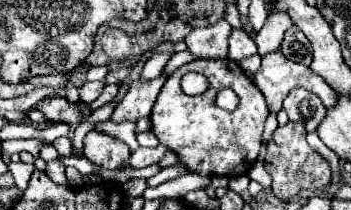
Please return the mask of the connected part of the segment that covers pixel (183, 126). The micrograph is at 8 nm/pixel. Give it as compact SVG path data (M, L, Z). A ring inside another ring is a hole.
M197 59L169 75L151 111L151 131L161 145L165 145L169 151L177 155L179 165L183 165L189 173L197 173L203 177L211 175L237 177L249 173L249 169L257 161L261 149L261 133L267 115L269 109L265 105L263 93L255 87L251 77L235 61ZM189 71L197 71L207 77L209 89L203 95L189 97L181 91L179 81ZM223 87L229 87L237 93L239 105L235 111L225 111L215 105L215 95Z

